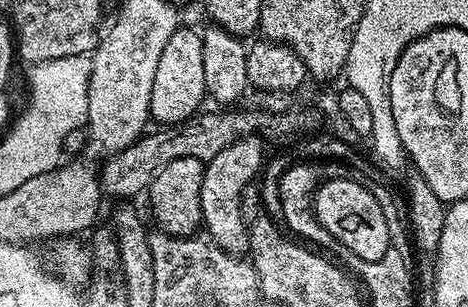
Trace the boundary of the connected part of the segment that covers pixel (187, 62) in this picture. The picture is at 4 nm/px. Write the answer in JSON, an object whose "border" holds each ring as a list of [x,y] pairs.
{"border":[[[178,28],[162,56],[158,56],[158,69],[154,71],[154,88],[150,92],[149,115],[160,124],[185,123],[197,113],[206,102],[206,79],[202,73],[202,34],[198,29],[184,30]]]}

